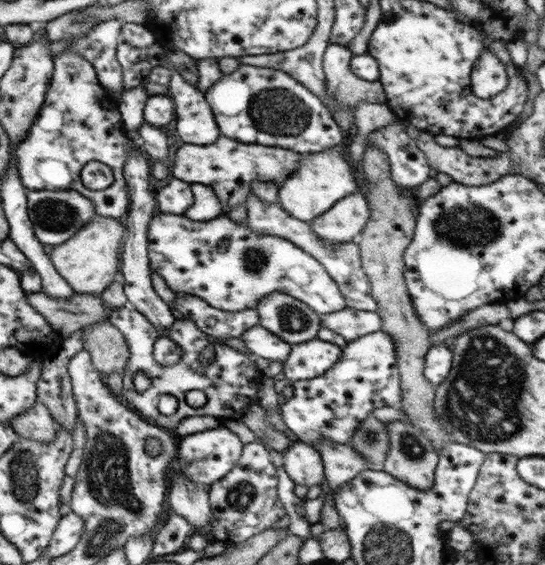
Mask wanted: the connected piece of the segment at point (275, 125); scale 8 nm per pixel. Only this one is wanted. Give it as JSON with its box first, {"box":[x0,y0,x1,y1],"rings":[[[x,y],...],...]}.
{"box":[204,64,343,154],"rings":[[[245,64],[245,66],[236,68],[231,74],[223,75],[221,80],[206,90],[204,96],[213,111],[215,121],[220,128],[220,134],[245,144],[276,146],[306,154],[321,152],[332,146],[338,146],[343,140],[341,128],[332,117],[333,112],[329,106],[325,105],[318,96],[297,82],[290,74],[282,70],[257,68],[257,66]]]}

